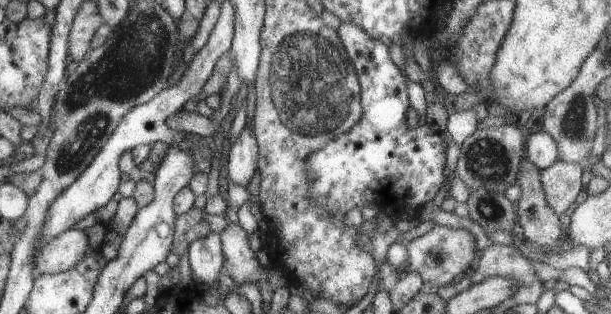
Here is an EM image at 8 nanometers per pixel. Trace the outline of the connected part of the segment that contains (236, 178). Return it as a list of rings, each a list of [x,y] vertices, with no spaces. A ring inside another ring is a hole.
[[[245,124],[240,130],[238,138],[230,145],[225,162],[228,178],[236,185],[245,187],[256,177],[257,144],[251,124]]]

